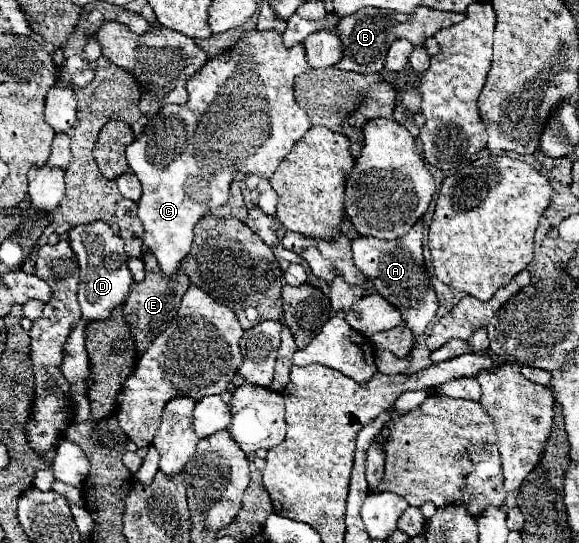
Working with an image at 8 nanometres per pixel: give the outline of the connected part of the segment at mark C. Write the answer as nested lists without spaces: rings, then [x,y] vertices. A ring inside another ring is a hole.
[[[248,29],[242,31],[236,45],[210,57],[206,65],[194,73],[188,83],[188,101],[184,105],[166,105],[160,109],[144,133],[134,139],[126,147],[126,161],[134,175],[142,183],[142,197],[138,201],[138,217],[144,223],[144,245],[150,249],[164,275],[176,275],[180,261],[188,255],[192,245],[192,229],[200,221],[200,217],[228,201],[228,189],[232,179],[240,175],[256,173],[262,177],[260,191],[260,209],[266,215],[276,215],[276,191],[270,187],[268,177],[274,173],[278,163],[286,157],[286,153],[300,141],[300,137],[312,127],[304,109],[294,101],[294,81],[308,71],[308,63],[304,59],[304,45],[284,47],[282,35],[276,31],[258,31]]]

